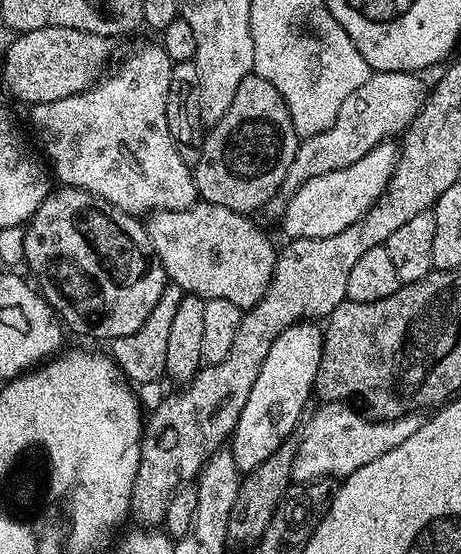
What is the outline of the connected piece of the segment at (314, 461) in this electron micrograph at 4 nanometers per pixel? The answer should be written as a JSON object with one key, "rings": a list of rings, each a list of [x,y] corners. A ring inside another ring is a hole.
{"rings":[[[325,402],[320,406],[322,408],[310,418],[309,425],[308,420],[304,425],[306,428],[301,440],[296,441],[293,478],[297,482],[349,476],[355,470],[367,466],[367,462],[383,458],[387,450],[395,450],[395,446],[407,442],[407,438],[411,438],[411,434],[415,434],[415,430],[419,430],[423,423],[422,417],[417,414],[400,416],[394,420],[374,420],[345,402]]]}

